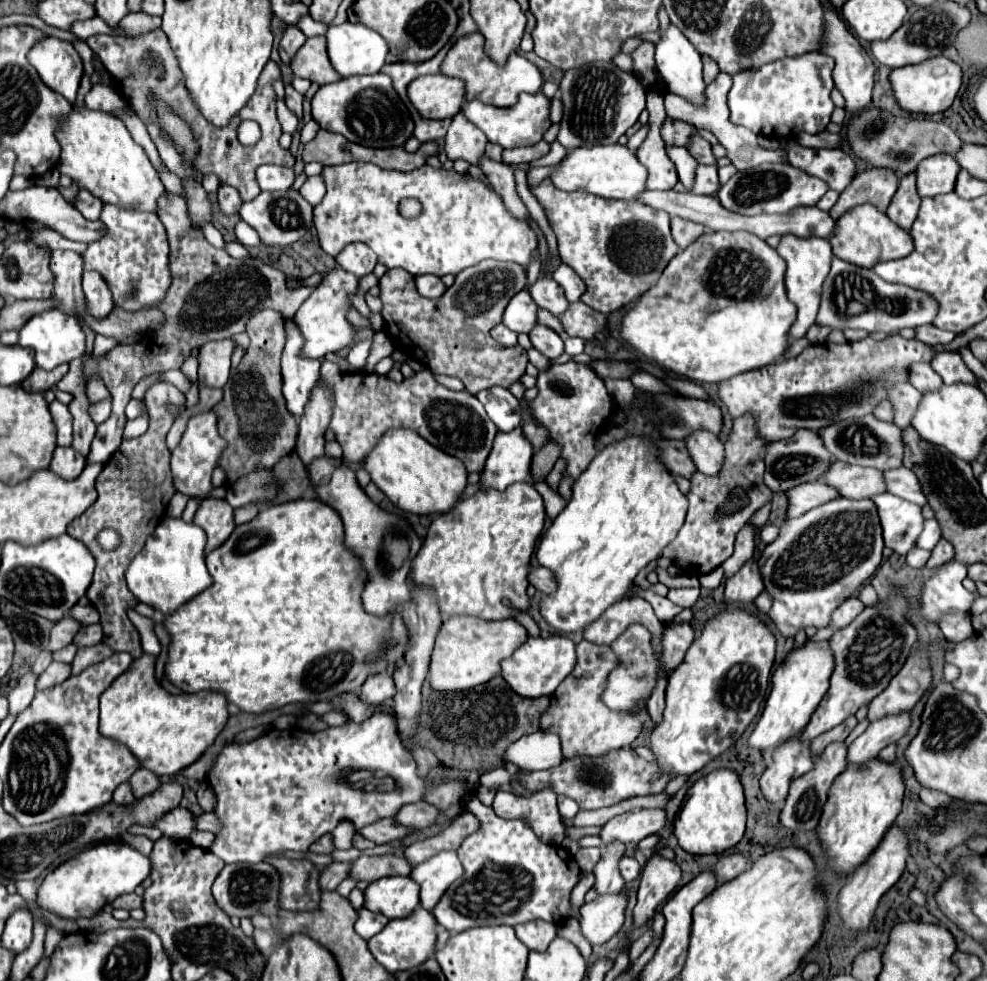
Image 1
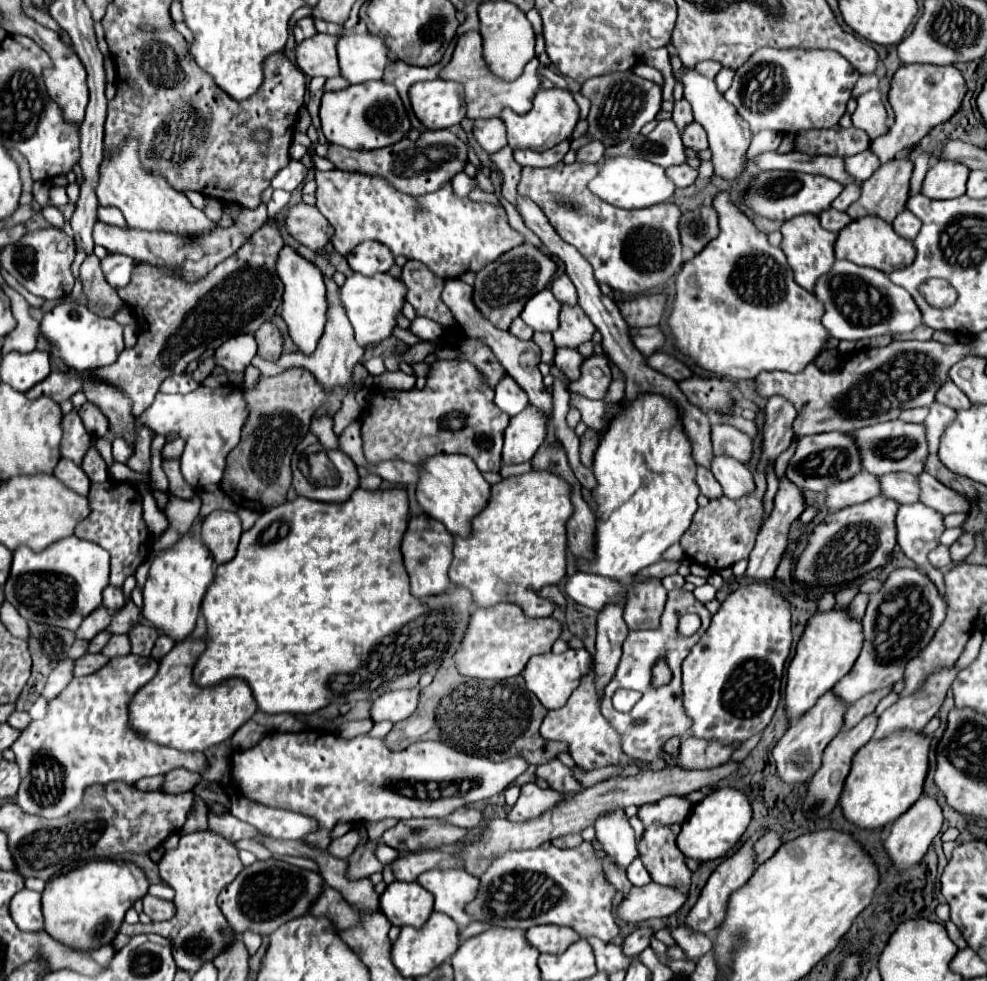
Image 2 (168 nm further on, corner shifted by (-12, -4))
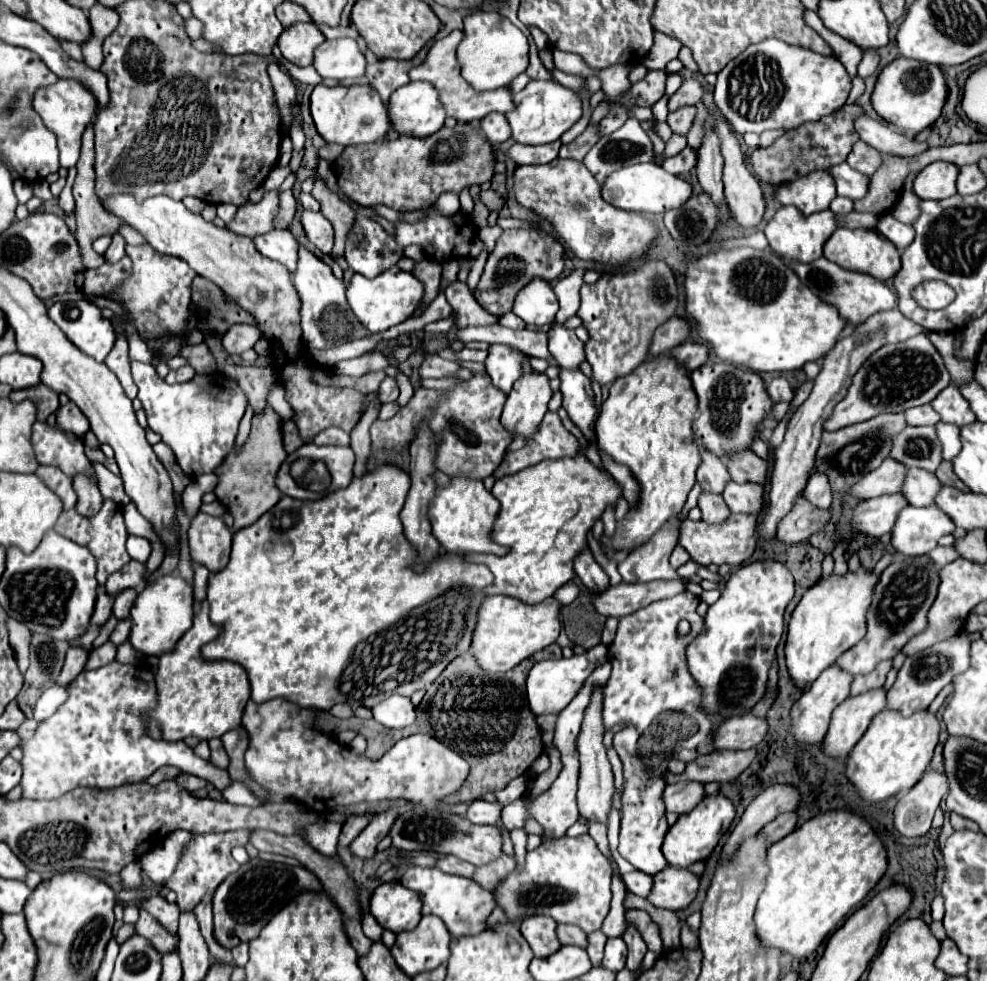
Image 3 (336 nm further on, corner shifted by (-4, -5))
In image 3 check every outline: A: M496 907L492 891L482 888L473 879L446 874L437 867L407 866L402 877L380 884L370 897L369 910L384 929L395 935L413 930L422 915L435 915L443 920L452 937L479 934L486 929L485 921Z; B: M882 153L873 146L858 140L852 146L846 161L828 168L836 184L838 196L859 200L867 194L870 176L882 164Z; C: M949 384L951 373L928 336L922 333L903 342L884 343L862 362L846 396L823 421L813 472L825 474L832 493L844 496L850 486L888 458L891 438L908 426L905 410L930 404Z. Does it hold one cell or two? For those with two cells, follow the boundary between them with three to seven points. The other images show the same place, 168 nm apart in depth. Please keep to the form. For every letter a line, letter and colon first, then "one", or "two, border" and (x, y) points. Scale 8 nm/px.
A: two, border (398, 880), (420, 897), (422, 914)
B: two, border (845, 161), (856, 171), (869, 177)
C: two, border (903, 413), (879, 413), (865, 421), (858, 421), (832, 431), (824, 431)

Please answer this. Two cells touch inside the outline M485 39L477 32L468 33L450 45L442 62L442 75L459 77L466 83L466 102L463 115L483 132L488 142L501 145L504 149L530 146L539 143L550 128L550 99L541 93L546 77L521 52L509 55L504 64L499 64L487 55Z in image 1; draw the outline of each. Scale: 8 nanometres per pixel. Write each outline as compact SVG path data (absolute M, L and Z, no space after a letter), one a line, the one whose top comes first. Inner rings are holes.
M480 31L468 33L450 45L445 60L440 65L442 75L459 77L466 83L466 101L481 100L486 105L504 108L515 105L520 93L541 92L541 85L546 77L541 77L544 75L543 71L525 58L523 53L511 53L504 64L499 64L487 55L485 46L486 42Z
M520 93L518 101L511 107L495 107L482 103L481 100L464 102L463 115L483 132L488 142L501 145L504 149L530 146L539 143L544 133L550 128L550 99L543 93Z

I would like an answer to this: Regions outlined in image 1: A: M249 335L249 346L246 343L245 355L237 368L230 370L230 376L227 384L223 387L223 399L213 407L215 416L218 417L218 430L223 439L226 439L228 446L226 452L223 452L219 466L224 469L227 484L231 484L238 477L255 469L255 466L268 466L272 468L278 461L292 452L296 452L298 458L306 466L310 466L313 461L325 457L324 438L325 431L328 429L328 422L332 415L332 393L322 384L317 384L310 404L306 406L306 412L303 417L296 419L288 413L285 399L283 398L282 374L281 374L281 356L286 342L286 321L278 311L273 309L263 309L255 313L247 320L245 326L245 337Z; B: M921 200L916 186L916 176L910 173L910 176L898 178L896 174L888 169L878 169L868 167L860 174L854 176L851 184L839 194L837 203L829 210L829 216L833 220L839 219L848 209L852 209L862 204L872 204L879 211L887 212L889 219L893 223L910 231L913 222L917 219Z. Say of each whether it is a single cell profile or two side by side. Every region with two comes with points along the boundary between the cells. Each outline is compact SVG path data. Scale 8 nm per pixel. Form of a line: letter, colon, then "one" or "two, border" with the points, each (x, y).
A: two, border (298, 419), (297, 435), (294, 451)
B: two, border (900, 178), (893, 195), (886, 211)

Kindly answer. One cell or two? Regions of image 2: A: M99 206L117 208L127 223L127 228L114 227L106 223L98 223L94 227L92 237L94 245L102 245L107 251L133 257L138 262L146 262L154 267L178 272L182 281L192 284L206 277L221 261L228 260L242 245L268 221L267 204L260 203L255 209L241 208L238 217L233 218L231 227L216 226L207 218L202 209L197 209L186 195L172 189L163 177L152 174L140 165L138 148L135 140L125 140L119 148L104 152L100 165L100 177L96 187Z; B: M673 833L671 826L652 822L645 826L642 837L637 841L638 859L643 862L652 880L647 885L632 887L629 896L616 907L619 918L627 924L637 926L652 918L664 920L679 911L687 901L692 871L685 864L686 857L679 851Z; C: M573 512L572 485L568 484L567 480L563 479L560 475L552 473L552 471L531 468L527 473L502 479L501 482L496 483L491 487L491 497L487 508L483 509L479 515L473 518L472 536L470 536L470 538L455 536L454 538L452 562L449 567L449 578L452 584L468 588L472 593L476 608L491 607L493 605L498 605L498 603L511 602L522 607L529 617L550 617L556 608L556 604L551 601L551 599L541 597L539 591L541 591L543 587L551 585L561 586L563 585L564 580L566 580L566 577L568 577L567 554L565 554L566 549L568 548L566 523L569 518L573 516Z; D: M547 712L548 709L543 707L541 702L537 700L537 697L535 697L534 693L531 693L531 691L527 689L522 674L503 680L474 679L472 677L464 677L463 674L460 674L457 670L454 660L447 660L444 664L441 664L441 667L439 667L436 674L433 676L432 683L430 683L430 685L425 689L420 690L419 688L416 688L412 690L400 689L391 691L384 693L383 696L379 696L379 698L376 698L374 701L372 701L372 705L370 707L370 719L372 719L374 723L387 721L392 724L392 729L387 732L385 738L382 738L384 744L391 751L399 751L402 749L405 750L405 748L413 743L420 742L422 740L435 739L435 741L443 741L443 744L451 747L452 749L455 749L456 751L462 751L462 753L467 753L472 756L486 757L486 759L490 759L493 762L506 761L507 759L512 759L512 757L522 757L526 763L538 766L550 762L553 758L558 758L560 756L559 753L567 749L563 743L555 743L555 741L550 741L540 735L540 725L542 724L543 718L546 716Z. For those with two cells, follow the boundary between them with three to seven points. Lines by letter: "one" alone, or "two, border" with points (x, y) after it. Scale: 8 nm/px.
A: two, border (215, 225), (211, 230), (188, 239), (178, 233), (161, 230), (142, 230), (127, 226)
B: two, border (652, 879), (654, 882), (676, 886), (687, 894)
C: one
D: two, border (420, 690), (417, 705), (412, 715), (392, 724)

